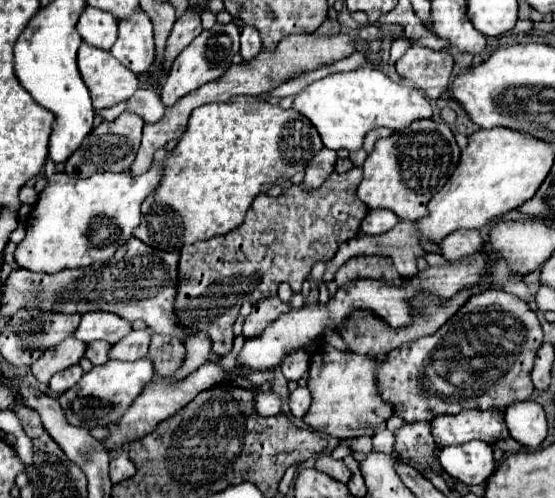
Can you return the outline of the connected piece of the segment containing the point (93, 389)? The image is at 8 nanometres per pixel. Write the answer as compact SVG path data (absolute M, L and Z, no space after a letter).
M147 357L137 361L107 361L105 365L93 367L89 373L85 373L75 387L61 393L59 405L67 417L67 423L75 427L107 427L125 415L125 411L131 407L143 387L153 379L153 375L153 363Z

